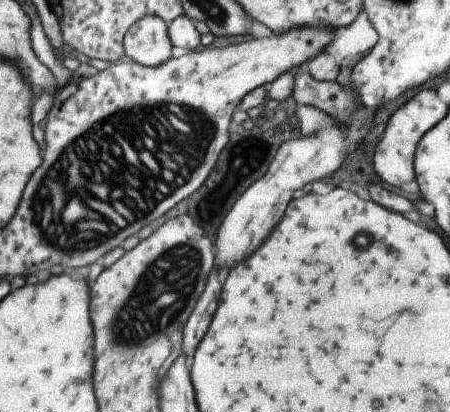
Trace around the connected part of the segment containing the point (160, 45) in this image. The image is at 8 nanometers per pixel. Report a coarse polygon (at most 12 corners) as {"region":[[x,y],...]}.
{"region":[[142,16],[123,36],[124,55],[144,66],[166,62],[167,24]]}

